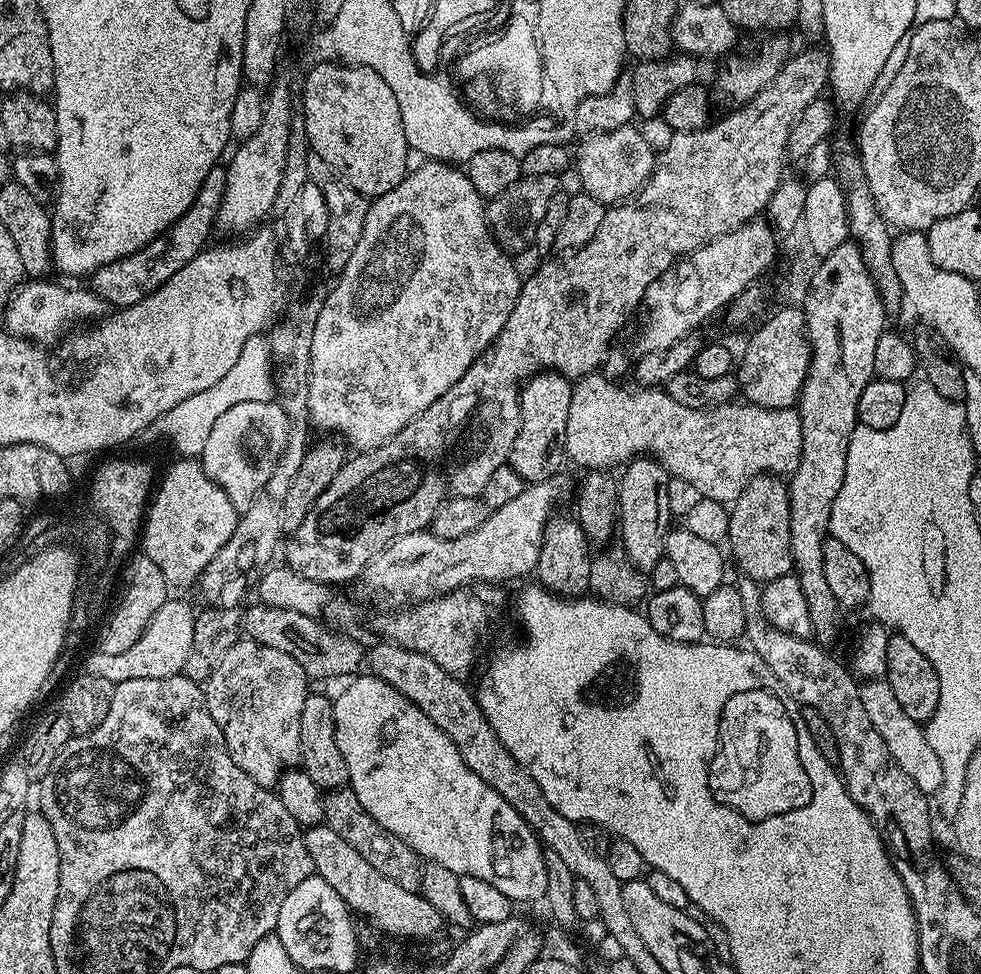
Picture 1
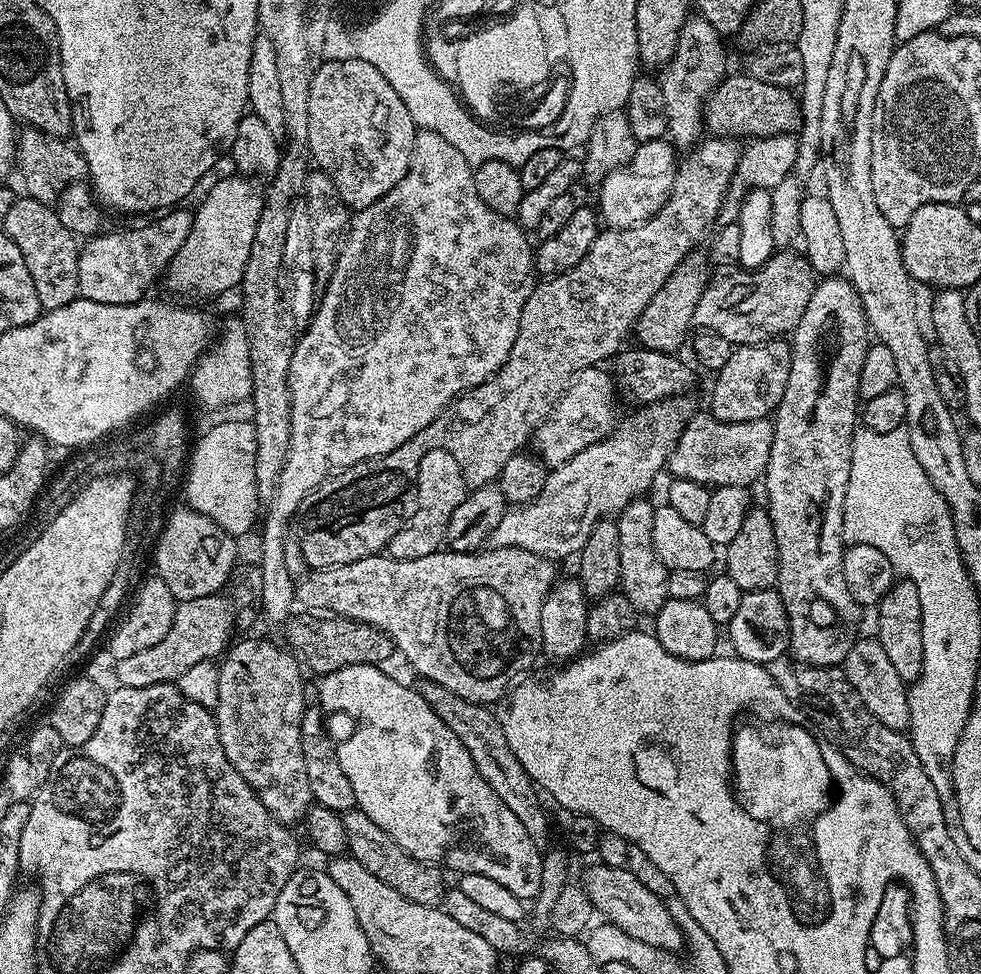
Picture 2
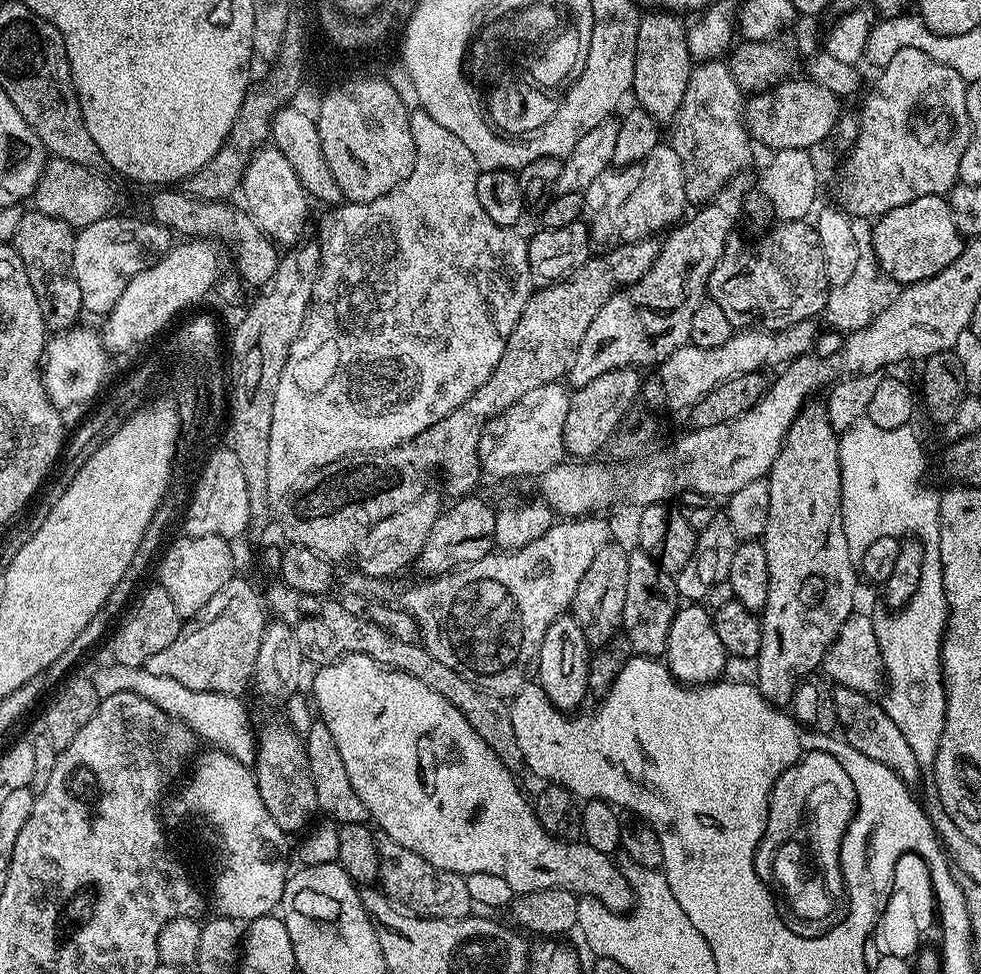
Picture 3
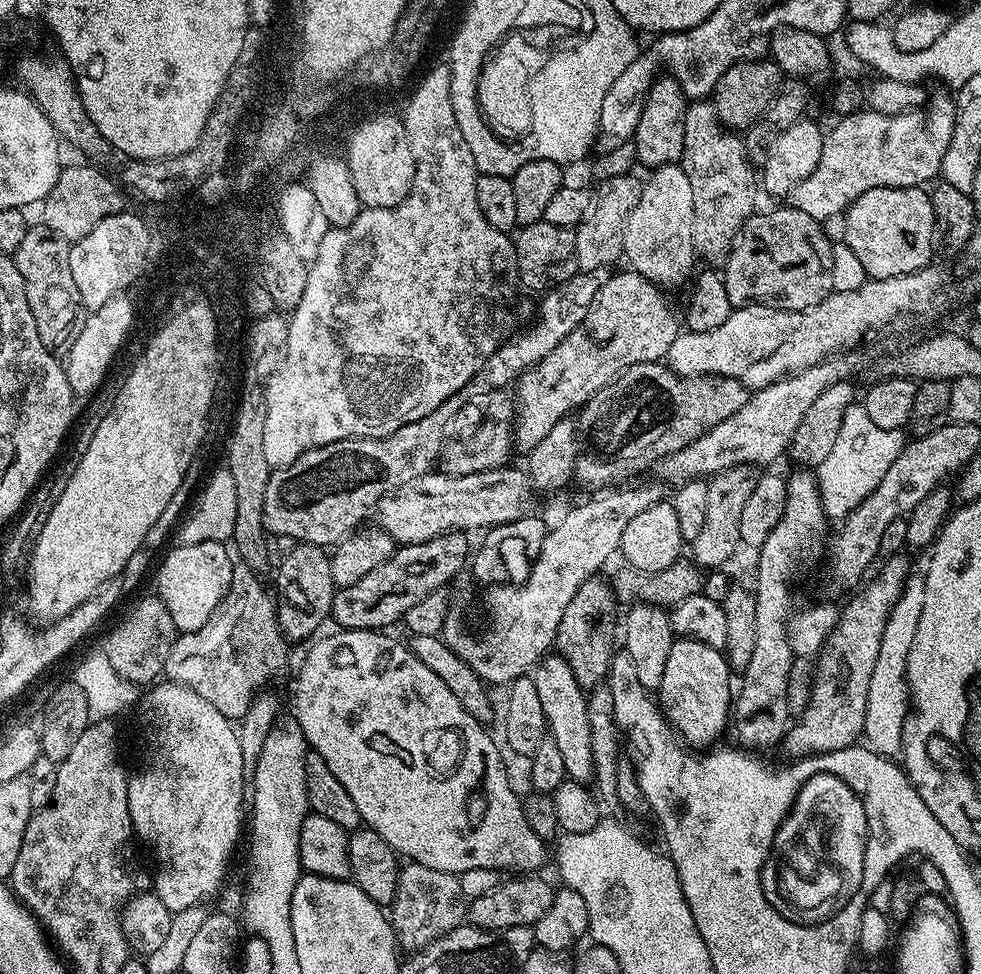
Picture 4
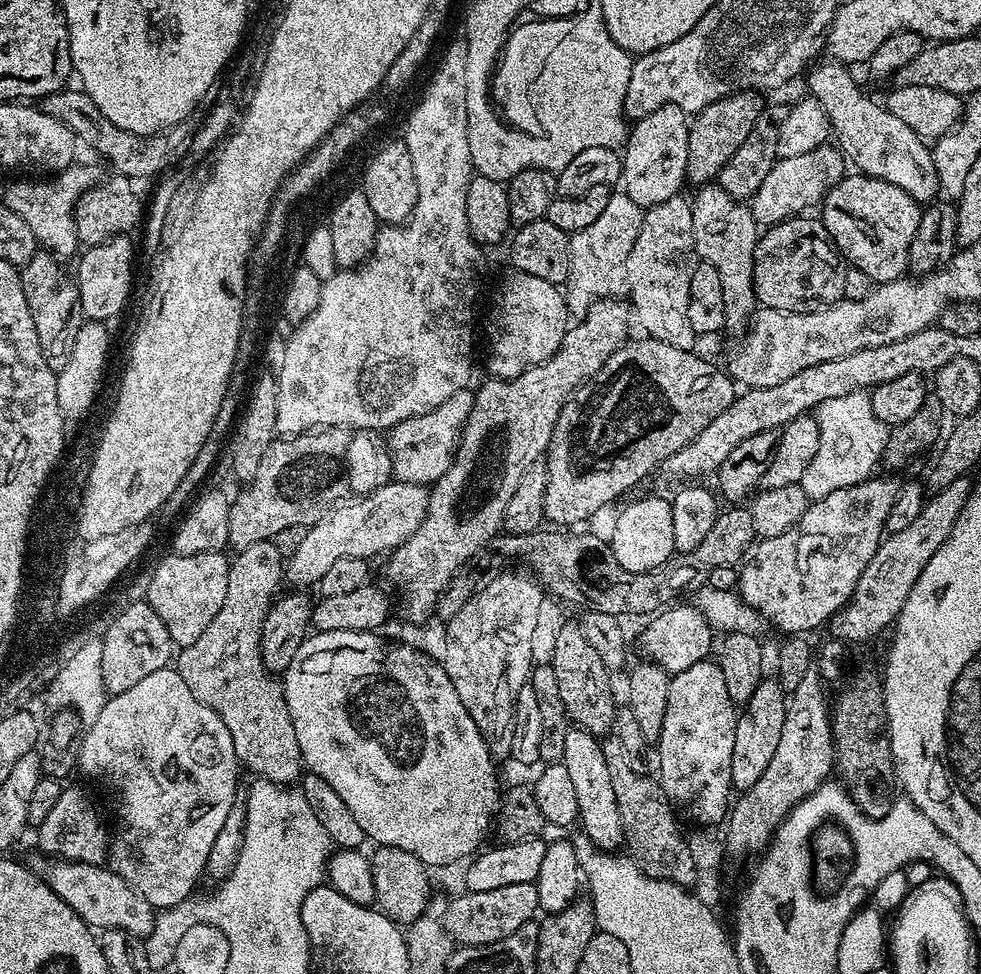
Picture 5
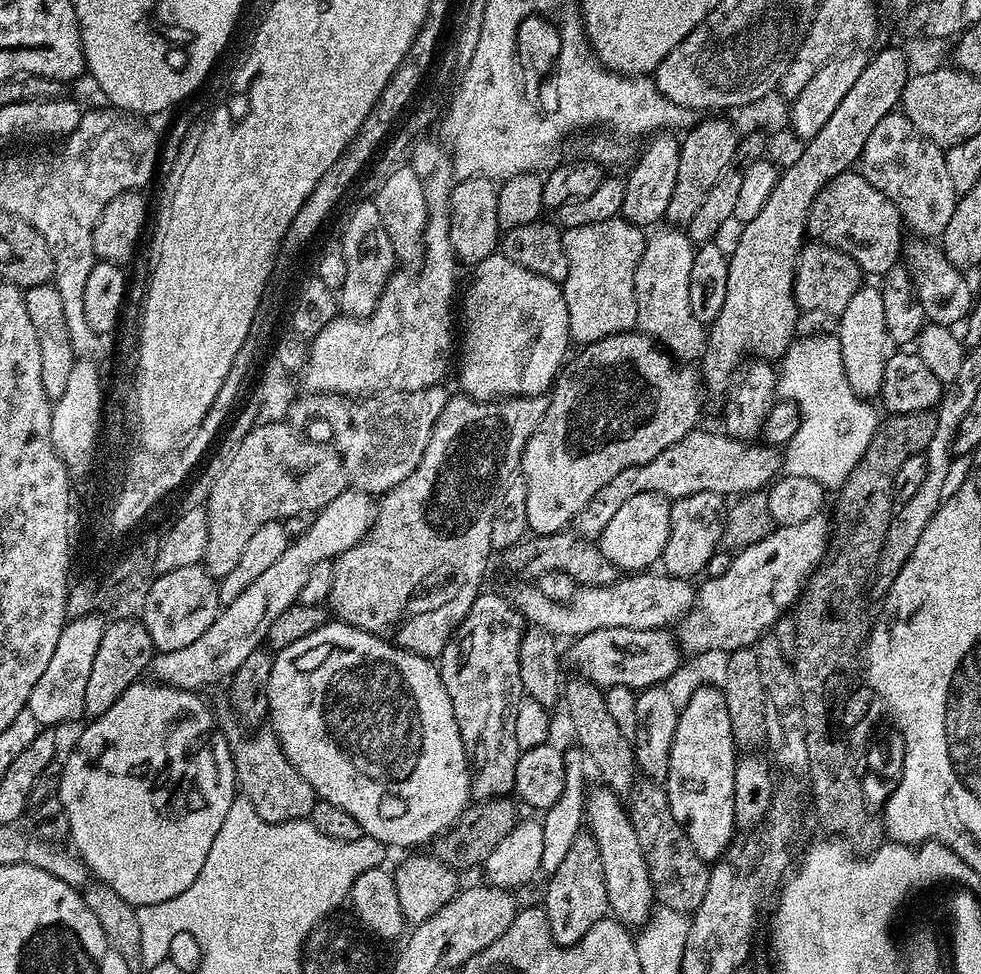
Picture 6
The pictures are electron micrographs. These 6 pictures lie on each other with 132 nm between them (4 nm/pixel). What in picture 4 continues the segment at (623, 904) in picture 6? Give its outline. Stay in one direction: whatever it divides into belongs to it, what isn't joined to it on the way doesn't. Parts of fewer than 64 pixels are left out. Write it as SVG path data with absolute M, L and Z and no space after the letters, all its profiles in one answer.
M548 654L536 664L534 668L534 686L538 690L538 702L540 712L544 715L546 732L552 735L552 744L556 747L556 752L560 755L560 760L564 763L567 779L576 780L579 784L588 784L595 777L596 767L592 757L592 747L590 746L590 714L586 711L588 697L586 689L580 685L578 678L574 678L574 670L570 670L570 662L566 662L559 654Z

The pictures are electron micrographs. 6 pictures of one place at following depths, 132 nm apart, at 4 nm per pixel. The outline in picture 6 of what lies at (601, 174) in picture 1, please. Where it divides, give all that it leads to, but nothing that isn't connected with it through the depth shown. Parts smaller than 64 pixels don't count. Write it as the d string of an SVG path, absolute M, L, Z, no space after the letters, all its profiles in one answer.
M660 226L653 232L644 241L644 253L634 274L636 323L639 331L651 336L677 361L699 361L706 347L706 328L690 310L690 266L694 266L696 248L687 231L679 227Z

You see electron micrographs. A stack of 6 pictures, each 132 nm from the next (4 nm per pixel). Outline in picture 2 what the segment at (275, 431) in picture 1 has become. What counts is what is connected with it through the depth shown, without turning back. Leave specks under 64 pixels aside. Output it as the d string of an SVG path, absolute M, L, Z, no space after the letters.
M247 419L244 420L224 420L221 424L216 424L212 429L209 430L208 433L205 434L204 437L201 438L200 441L195 441L194 447L190 452L190 459L186 464L186 475L182 480L182 488L184 484L184 496L186 499L187 507L193 508L198 514L202 514L206 518L210 518L213 520L218 527L222 530L226 530L233 536L234 538L241 538L240 536L244 536L248 531L251 530L252 527L257 527L258 524L258 514L256 518L256 511L261 511L262 501L260 499L260 495L258 494L258 490L256 489L256 479L254 478L254 456L256 454L256 431L254 430L254 426Z

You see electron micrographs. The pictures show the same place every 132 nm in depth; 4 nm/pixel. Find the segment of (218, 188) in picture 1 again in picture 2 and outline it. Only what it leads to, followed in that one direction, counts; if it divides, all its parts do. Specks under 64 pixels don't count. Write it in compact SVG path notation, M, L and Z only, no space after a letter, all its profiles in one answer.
M176 206L149 220L152 220L149 224L140 224L137 228L124 228L121 232L105 230L83 241L78 258L78 286L83 299L122 306L149 295L148 287L165 275L174 254L182 250L182 242L190 238L192 212Z

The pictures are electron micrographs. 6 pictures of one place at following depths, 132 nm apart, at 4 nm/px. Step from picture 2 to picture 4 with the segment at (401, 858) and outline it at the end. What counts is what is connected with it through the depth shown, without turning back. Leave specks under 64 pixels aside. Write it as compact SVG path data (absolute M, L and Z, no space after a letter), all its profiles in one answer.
M405 863L398 874L396 893L390 905L392 929L397 945L411 954L430 946L438 938L461 927L470 912L470 901L462 894L459 875L446 870L434 870L431 866Z

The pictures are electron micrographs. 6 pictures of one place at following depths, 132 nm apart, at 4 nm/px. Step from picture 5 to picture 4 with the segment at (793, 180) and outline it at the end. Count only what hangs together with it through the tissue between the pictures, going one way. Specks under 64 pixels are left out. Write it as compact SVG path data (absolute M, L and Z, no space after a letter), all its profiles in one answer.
M936 92L927 97L923 107L893 116L871 110L841 116L832 129L824 132L822 158L810 178L798 182L790 194L791 207L810 214L810 218L829 222L848 211L848 207L866 190L875 188L918 188L940 176L942 158L950 134L954 134L956 101L951 95Z

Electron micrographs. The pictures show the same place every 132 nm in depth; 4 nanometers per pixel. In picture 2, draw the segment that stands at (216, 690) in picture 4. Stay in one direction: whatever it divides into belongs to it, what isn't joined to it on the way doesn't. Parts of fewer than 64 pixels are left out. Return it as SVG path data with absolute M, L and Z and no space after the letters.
M217 594L179 601L174 614L174 626L170 626L170 631L166 633L166 638L162 638L162 642L150 646L150 650L141 650L131 658L115 661L115 683L121 688L145 688L155 684L166 684L176 681L187 668L198 662L215 661L233 639L234 612L230 604L228 608L222 597L223 595Z

